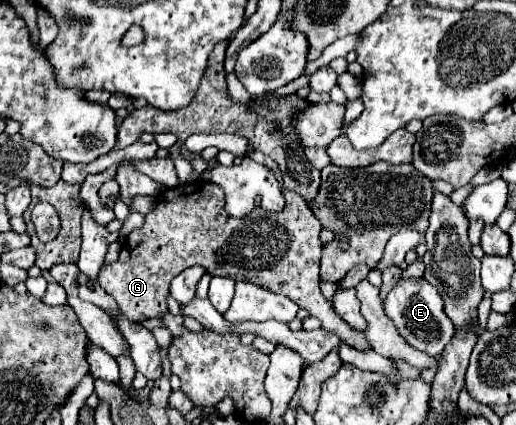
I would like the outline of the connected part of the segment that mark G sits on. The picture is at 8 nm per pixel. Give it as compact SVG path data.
M195 181L191 185L177 185L161 193L155 209L145 217L141 229L129 233L125 243L125 259L115 261L99 271L99 285L109 293L125 317L131 321L153 319L167 311L165 297L169 295L171 281L185 271L187 267L201 265L213 277L229 277L233 281L251 281L269 289L273 293L281 293L295 301L301 309L307 309L313 317L323 323L323 329L331 333L339 333L339 337L363 351L369 351L369 343L361 331L351 329L329 305L329 301L319 291L319 259L321 259L321 245L319 245L319 231L321 225L315 221L311 209L307 207L305 199L301 199L295 191L289 191L281 186L285 193L285 209L281 213L267 213L267 211L251 211L241 219L233 219L225 213L225 197L223 189L211 181Z

